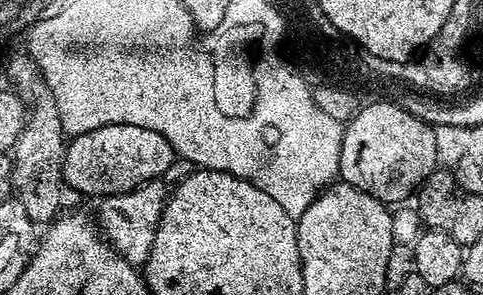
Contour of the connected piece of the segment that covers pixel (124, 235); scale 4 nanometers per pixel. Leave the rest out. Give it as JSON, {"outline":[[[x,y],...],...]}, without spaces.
{"outline":[[[164,179],[147,180],[131,191],[119,195],[104,197],[98,204],[97,223],[108,244],[115,248],[130,264],[142,266],[146,264],[153,250],[153,238],[157,234],[157,226],[161,222],[169,188]]]}

